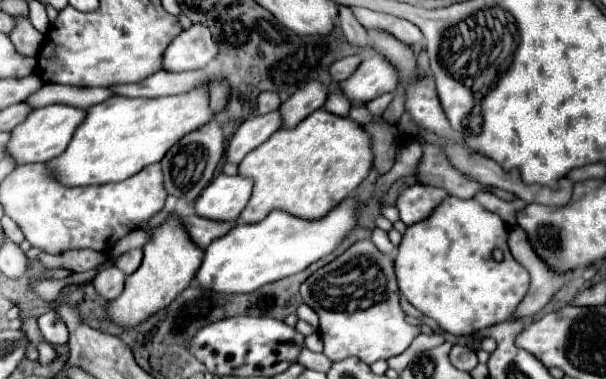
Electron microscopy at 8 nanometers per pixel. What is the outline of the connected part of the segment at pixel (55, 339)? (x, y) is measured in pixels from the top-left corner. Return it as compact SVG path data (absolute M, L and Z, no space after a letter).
M55 311L43 313L39 317L39 329L41 329L43 339L51 345L65 345L69 339L67 325L63 325L63 321L59 321L59 315Z

